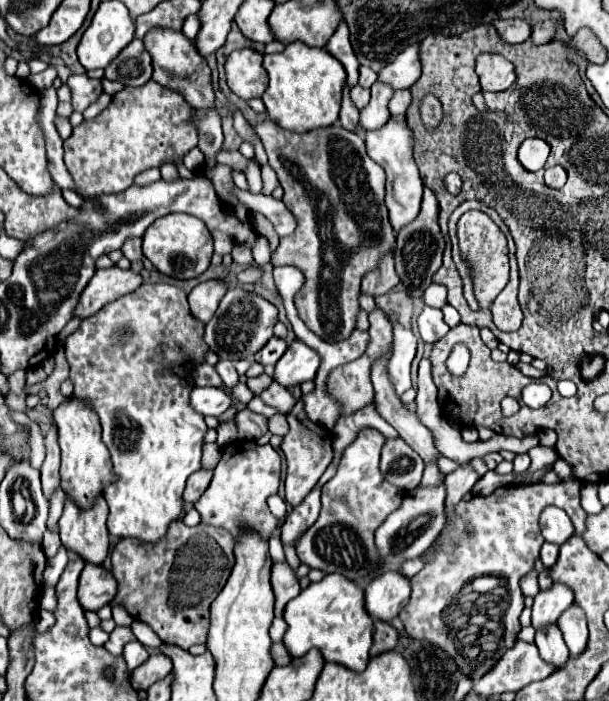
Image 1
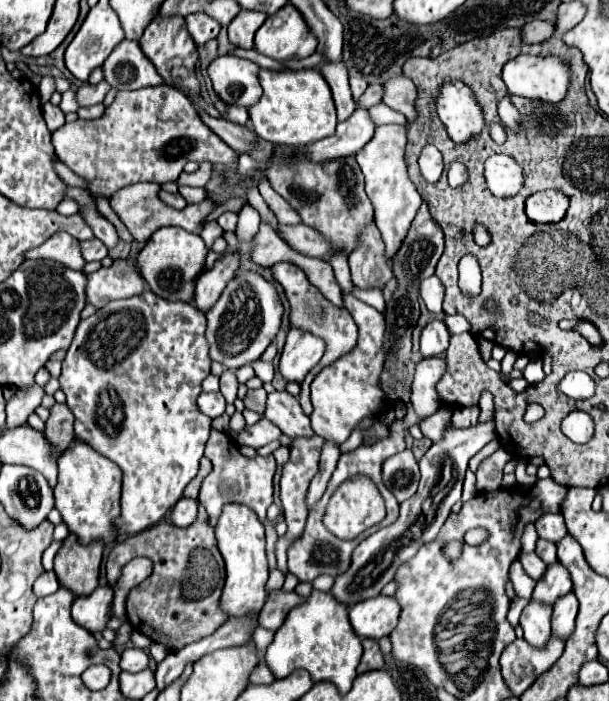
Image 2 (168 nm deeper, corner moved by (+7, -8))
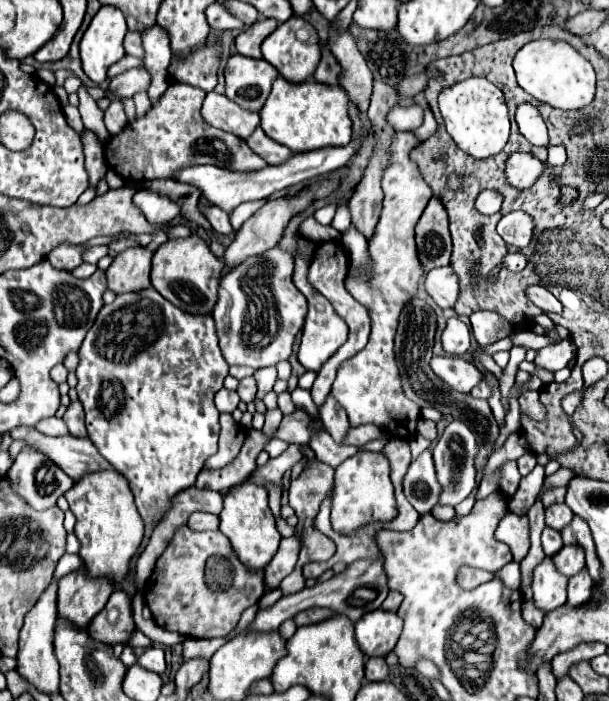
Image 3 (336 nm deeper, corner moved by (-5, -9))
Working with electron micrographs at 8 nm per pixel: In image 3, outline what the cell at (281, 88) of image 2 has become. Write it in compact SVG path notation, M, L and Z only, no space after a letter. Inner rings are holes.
M282 76L274 82L272 92L260 110L260 128L274 142L288 146L292 152L320 150L324 146L346 146L352 136L352 120L348 116L348 96L338 86L324 86L316 80L292 84Z

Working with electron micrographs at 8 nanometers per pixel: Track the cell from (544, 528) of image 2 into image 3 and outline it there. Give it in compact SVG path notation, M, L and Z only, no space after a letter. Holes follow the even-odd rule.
M552 504L546 508L546 524L554 530L562 530L572 522L572 510L566 504Z

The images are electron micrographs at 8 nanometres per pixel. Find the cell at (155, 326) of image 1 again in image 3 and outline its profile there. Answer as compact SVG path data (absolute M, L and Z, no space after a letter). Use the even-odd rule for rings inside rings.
M144 288L140 292L130 292L130 294L118 294L112 304L104 304L102 310L98 312L98 318L96 318L94 326L88 330L84 342L82 342L82 346L78 350L78 358L80 358L80 364L76 368L76 376L78 376L76 390L78 390L80 402L84 404L88 438L94 442L98 452L120 474L124 474L124 478L128 478L130 490L132 490L132 494L136 498L136 506L138 506L138 512L140 512L142 520L146 524L156 524L164 516L164 512L170 508L170 498L174 494L178 494L180 490L192 486L196 482L198 472L204 468L206 458L216 454L216 450L218 450L220 424L218 424L218 410L214 406L214 394L222 388L222 382L228 376L228 362L224 362L222 352L218 348L214 320L212 320L212 316L194 316L194 314L182 312L172 302L162 298L154 288Z

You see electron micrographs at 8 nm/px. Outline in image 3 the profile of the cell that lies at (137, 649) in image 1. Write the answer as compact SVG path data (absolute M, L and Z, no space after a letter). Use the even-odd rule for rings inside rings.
M152 646L146 648L144 654L138 658L138 664L146 670L152 670L156 674L164 674L166 672L166 658L164 658L164 650L160 646Z

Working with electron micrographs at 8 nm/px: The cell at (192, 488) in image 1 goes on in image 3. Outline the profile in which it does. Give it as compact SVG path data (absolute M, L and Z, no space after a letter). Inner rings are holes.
M194 512L188 520L188 528L192 530L218 530L220 520L214 514L206 514L206 512Z

